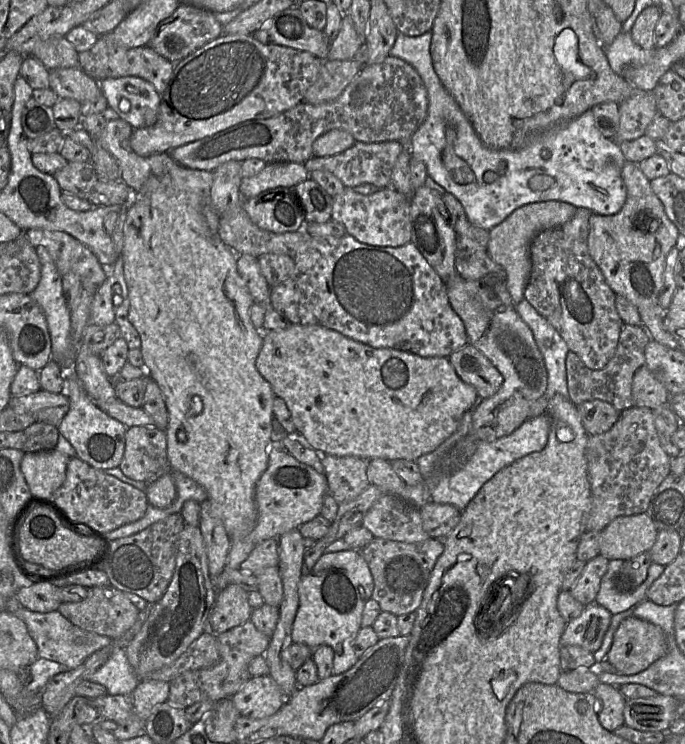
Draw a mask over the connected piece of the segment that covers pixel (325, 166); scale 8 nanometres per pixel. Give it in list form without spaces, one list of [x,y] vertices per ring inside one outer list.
[[[385,141],[378,143],[356,142],[352,147],[333,156],[313,156],[304,163],[304,166],[309,173],[316,170],[332,173],[347,188],[355,188],[363,184],[372,184],[379,189],[383,189],[391,185],[394,165],[404,149],[405,146],[403,146],[403,143],[400,141]]]

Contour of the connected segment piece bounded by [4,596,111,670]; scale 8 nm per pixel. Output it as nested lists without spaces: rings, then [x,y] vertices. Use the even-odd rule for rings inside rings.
[[[15,596],[8,600],[4,611],[12,613],[25,623],[28,633],[37,646],[38,658],[59,663],[67,670],[77,668],[88,656],[111,642],[109,637],[81,630],[58,611],[49,613],[32,612],[22,607]]]

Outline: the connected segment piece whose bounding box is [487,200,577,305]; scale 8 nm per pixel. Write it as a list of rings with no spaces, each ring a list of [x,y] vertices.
[[[563,201],[534,202],[515,209],[504,221],[489,230],[487,251],[491,259],[506,272],[506,286],[512,301],[517,305],[524,297],[524,290],[531,273],[530,243],[542,230],[561,226],[575,214],[577,207]]]

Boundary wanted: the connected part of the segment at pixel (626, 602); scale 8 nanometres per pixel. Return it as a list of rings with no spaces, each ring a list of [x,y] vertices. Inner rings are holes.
[[[609,560],[606,573],[601,579],[600,589],[595,603],[606,608],[612,615],[625,612],[642,602],[647,589],[644,582],[631,595],[620,594],[614,585],[615,574],[619,571],[624,560]]]

